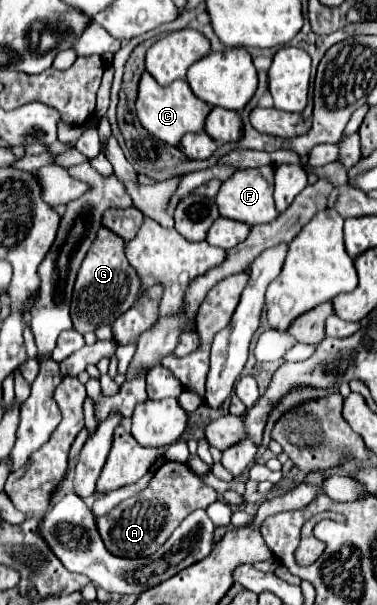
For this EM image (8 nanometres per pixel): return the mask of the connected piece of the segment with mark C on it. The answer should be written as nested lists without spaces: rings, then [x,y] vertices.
[[[148,72],[142,74],[140,88],[138,88],[138,100],[136,100],[136,114],[142,122],[142,126],[152,136],[160,138],[162,142],[168,142],[170,146],[176,146],[184,134],[202,132],[210,110],[212,110],[212,106],[202,102],[200,98],[196,98],[186,80],[176,80],[170,86],[162,88]]]

